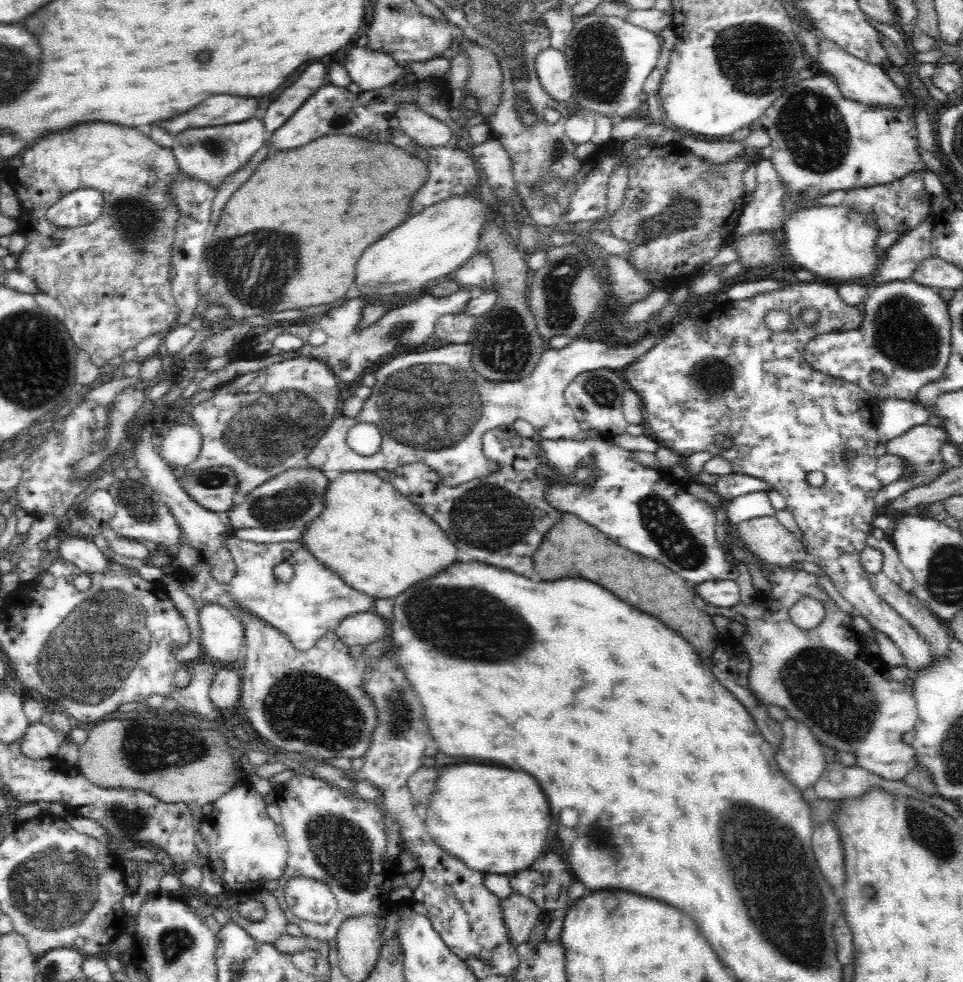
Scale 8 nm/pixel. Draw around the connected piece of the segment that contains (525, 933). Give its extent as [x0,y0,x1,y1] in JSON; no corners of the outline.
[499,892,544,945]

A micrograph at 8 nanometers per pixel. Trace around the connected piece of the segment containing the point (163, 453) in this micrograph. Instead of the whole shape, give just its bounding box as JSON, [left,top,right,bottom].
[158,423,201,470]

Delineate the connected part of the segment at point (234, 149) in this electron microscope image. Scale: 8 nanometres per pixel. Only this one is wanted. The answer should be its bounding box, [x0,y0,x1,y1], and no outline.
[170,118,266,189]

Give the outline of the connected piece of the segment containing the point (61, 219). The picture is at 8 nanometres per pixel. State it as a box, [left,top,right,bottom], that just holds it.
[45,188,105,226]

